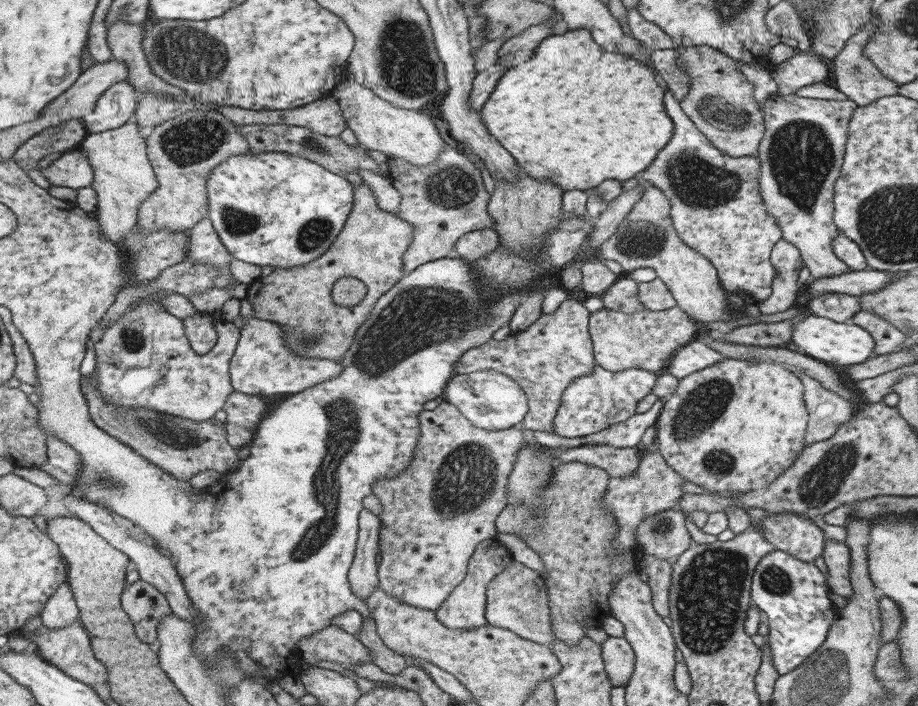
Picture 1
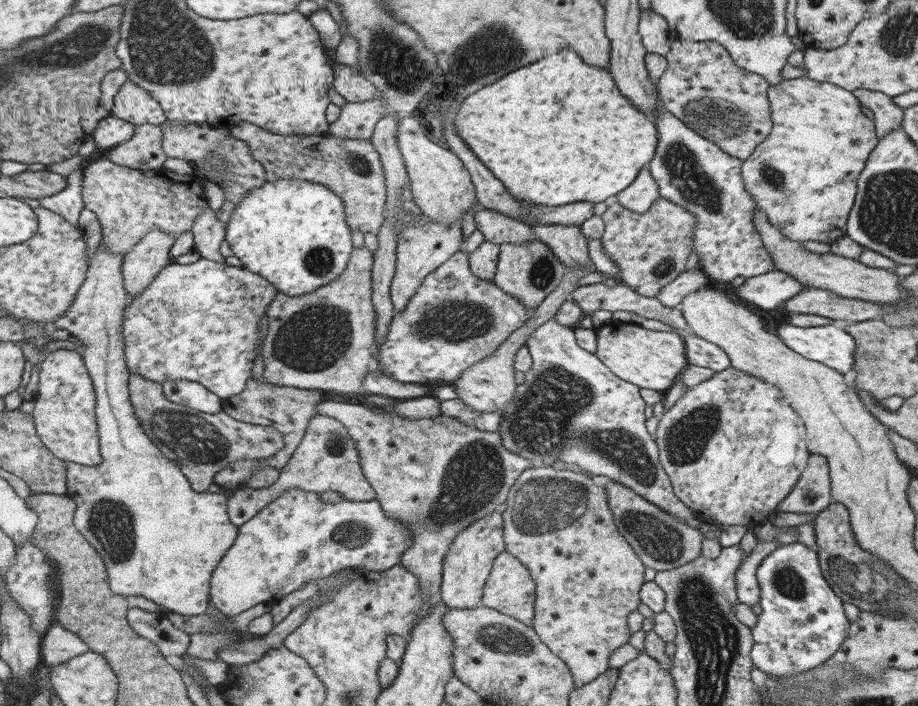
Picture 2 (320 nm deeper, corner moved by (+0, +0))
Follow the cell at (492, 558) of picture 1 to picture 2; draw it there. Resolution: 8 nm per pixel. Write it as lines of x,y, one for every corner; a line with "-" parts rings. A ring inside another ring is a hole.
500,509
463,527
451,541
442,560
441,602
449,609
472,609
480,606
482,588
494,558
503,551

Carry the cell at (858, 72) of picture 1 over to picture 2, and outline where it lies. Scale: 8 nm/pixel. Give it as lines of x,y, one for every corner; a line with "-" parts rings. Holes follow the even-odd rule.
857,88
851,92
861,106
872,112
876,137
883,138
888,132
900,127
902,110
891,102
891,97
866,88

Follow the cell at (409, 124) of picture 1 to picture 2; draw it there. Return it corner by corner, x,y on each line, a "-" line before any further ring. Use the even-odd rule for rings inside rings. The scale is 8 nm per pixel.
414,114
398,117
396,145
404,160
410,194
422,211
422,216
430,218
434,223
450,226
452,222
465,218
467,212
473,215
478,210
479,204
467,169
449,149
437,148
437,144
425,138

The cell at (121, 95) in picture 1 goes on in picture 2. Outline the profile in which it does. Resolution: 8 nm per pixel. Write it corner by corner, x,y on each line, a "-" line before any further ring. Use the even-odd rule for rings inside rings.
109,114
109,116
98,122
92,133
92,138
95,140
98,150
110,151
120,144
131,140
135,133
135,124

